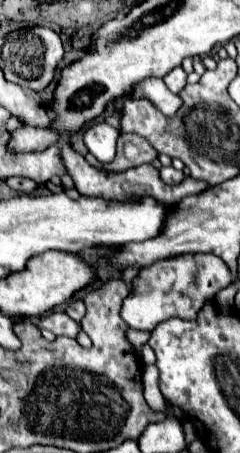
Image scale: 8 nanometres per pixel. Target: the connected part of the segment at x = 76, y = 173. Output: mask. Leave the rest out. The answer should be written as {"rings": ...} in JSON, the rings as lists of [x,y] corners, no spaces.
{"rings":[[[60,135],[60,139],[56,141],[56,147],[60,149],[60,157],[64,161],[64,167],[68,171],[68,175],[72,177],[74,181],[74,187],[86,195],[86,197],[106,197],[106,199],[118,199],[118,201],[128,201],[128,199],[136,199],[136,197],[144,197],[144,195],[150,195],[150,197],[156,197],[158,201],[162,203],[178,203],[182,201],[184,197],[188,195],[194,195],[194,193],[202,193],[204,189],[208,189],[210,185],[206,181],[196,181],[192,177],[186,177],[180,185],[166,185],[160,175],[158,175],[158,169],[154,165],[140,165],[140,167],[132,167],[124,173],[108,173],[108,171],[100,171],[96,167],[92,167],[80,153],[76,153],[72,149],[72,145],[68,143],[68,139],[64,135]]]}

